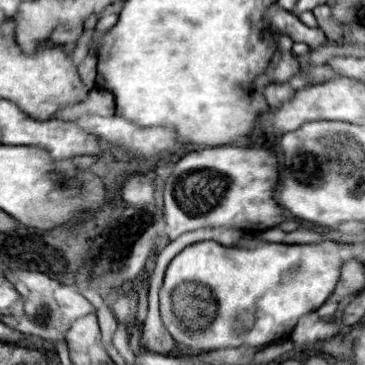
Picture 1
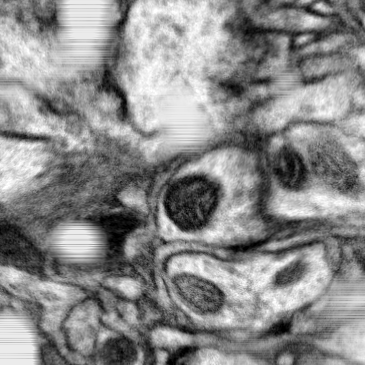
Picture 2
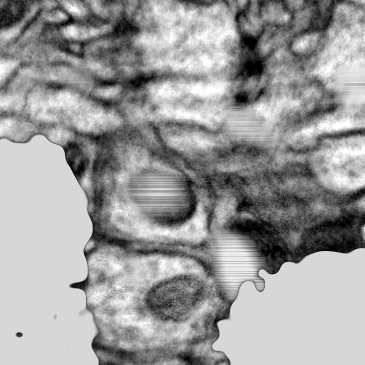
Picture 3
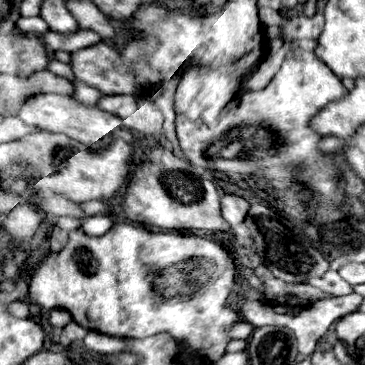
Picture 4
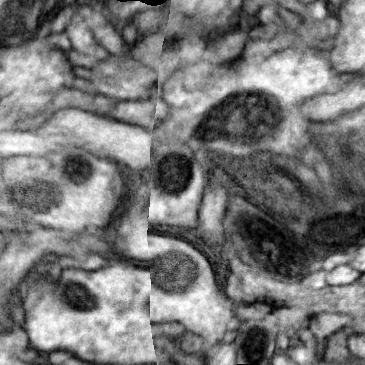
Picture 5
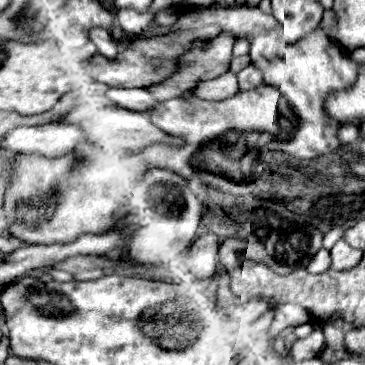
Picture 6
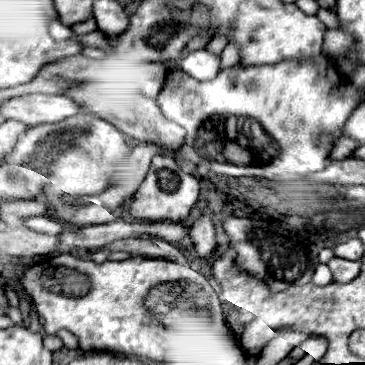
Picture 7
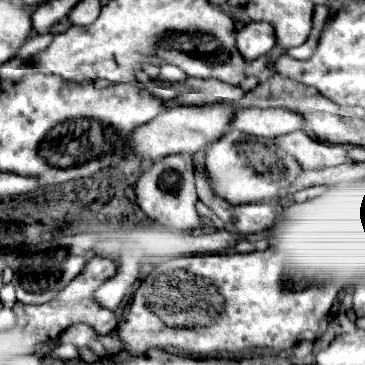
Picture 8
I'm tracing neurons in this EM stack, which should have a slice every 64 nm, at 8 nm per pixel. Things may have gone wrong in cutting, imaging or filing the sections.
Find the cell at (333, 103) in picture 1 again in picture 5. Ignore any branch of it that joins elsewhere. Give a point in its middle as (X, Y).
(105, 137)

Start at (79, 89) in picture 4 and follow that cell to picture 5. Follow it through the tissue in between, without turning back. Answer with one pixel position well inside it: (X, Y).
(103, 104)

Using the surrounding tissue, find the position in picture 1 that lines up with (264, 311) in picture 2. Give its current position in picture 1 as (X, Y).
(264, 320)

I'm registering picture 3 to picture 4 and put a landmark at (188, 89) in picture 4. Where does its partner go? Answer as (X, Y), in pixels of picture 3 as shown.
(169, 94)

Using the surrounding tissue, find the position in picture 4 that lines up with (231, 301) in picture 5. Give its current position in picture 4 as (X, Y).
(249, 307)

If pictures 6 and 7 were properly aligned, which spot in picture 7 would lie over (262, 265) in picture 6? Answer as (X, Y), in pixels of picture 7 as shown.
(253, 282)

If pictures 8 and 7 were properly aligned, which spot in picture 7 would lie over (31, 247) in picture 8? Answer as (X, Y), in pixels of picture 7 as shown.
(301, 233)

